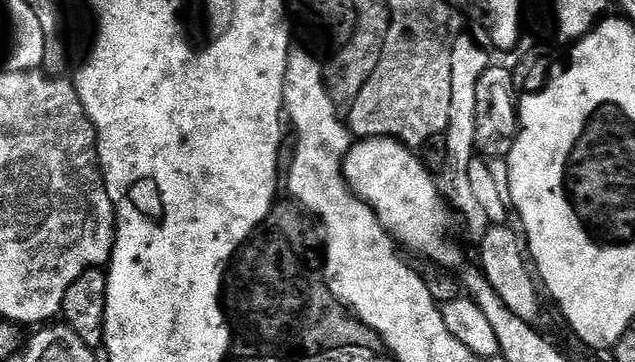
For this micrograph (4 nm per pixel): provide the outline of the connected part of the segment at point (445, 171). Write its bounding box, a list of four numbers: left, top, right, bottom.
[437,33,491,237]

